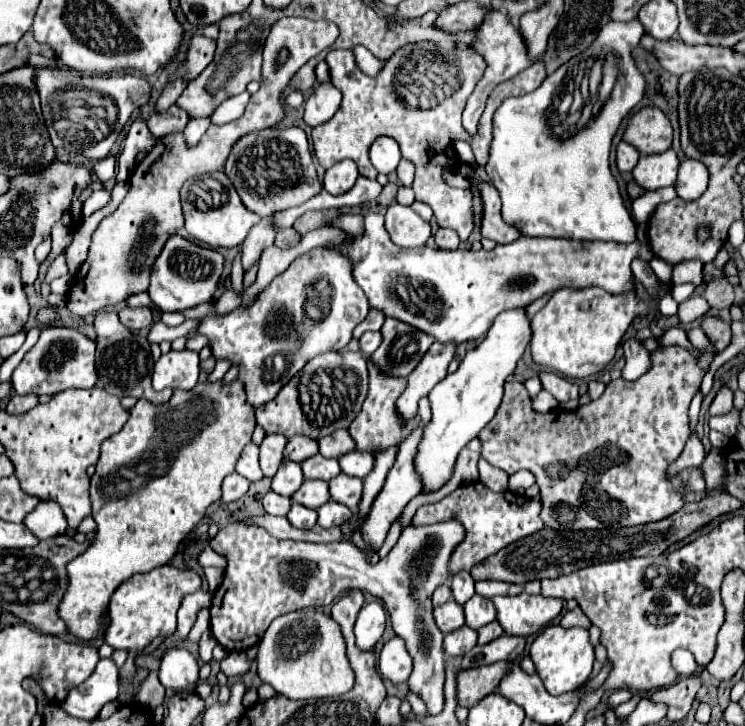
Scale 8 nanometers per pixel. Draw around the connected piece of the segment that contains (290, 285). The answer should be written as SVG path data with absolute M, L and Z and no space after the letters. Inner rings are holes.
M313 248L305 254L299 254L291 266L273 278L273 282L263 288L251 304L241 304L233 312L203 316L193 332L185 338L207 336L209 348L217 360L229 360L233 366L239 366L239 378L245 382L247 402L257 408L271 402L277 392L293 378L313 356L343 350L351 332L361 324L369 314L369 300L365 292L357 286L353 278L353 260L337 250ZM311 282L329 282L331 284L331 304L329 314L321 320L311 320L305 310L307 286Z

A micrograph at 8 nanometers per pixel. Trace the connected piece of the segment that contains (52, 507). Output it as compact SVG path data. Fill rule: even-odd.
M41 500L33 512L29 512L23 520L23 524L39 538L53 538L65 534L67 528L67 518L63 510L57 506L57 502L45 502Z

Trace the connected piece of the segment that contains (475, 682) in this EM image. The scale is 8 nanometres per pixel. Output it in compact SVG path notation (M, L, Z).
M495 662L489 666L479 666L477 670L459 670L457 672L457 702L459 706L471 708L481 698L497 690L497 684L509 662Z

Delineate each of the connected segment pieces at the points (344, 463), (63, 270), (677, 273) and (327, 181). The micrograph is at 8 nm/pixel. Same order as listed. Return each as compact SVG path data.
M353 450L353 452L345 454L345 456L339 460L339 466L341 466L341 470L343 470L345 474L349 474L349 476L365 478L365 476L373 470L373 462L375 462L375 456L373 456L373 454Z
M59 256L53 264L51 264L51 268L49 268L49 272L47 272L47 284L51 282L51 280L55 280L55 278L59 278L59 276L65 276L67 274L67 262L65 262L65 256Z
M699 258L679 262L673 266L673 282L683 284L683 282L693 282L699 286L703 282L703 262Z
M341 160L325 172L323 188L329 194L343 194L343 192L353 188L357 176L359 176L359 172L357 172L355 162L353 160Z

